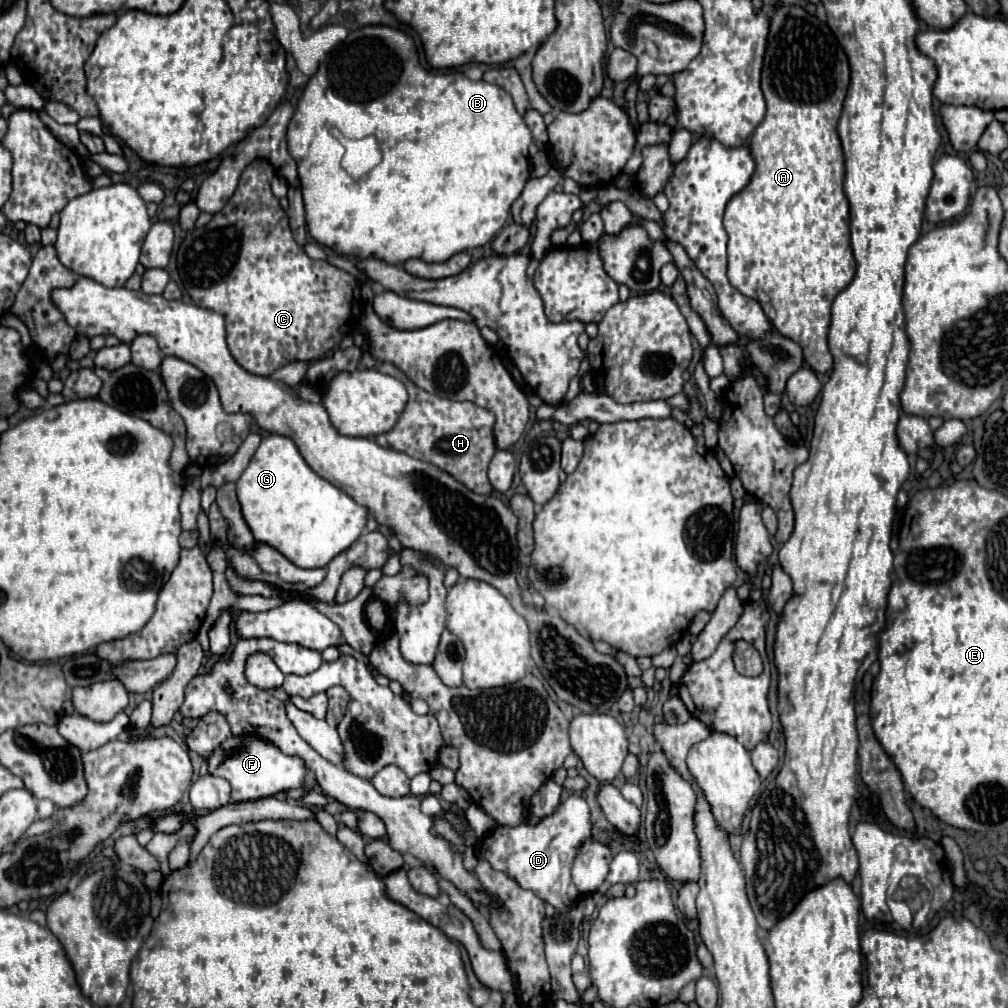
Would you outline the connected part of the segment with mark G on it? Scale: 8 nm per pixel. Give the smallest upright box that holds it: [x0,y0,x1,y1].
[236,435,368,569]

